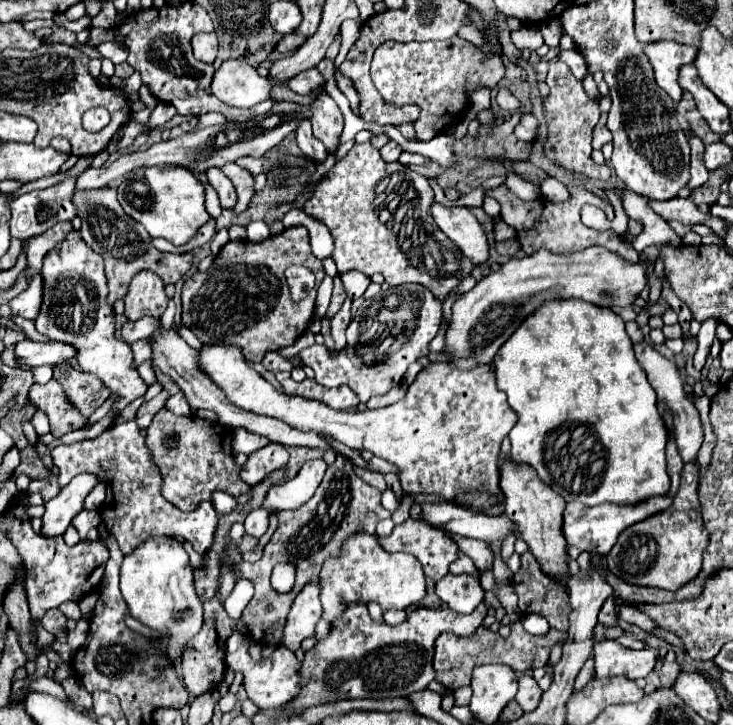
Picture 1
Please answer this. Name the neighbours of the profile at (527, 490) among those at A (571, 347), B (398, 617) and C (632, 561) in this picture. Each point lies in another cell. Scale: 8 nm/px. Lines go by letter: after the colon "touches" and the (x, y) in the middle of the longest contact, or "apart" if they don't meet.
A: touches (539, 477)
B: apart
C: apart

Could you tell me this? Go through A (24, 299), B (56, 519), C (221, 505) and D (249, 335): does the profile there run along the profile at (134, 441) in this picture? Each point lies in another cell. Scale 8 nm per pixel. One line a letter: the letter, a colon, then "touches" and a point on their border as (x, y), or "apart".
A: apart
B: touches (79, 474)
C: touches (214, 507)
D: apart

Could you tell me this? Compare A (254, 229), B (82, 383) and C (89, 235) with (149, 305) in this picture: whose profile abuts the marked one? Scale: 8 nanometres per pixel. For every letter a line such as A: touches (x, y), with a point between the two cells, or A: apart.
A: apart
B: apart
C: touches (138, 271)

